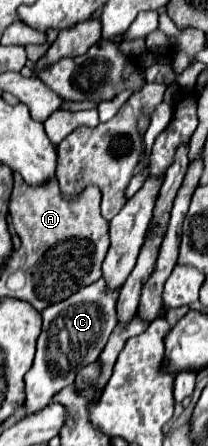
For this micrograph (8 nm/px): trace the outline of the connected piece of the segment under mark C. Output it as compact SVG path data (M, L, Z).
M98 279L96 283L70 295L68 299L54 303L46 307L46 311L42 311L42 333L36 341L34 365L24 379L26 415L42 411L58 391L74 383L76 371L98 361L110 333L116 327L116 301L118 289L112 291L106 287L104 279Z

